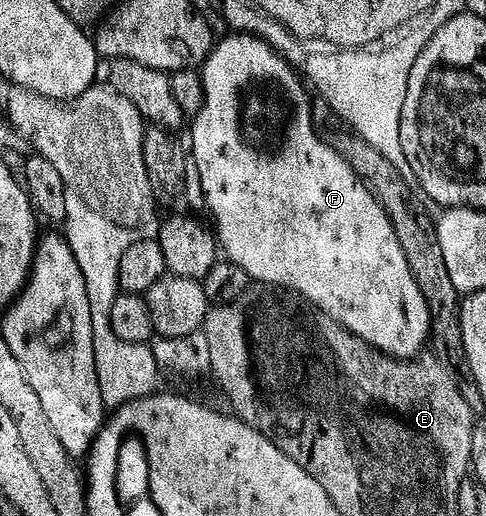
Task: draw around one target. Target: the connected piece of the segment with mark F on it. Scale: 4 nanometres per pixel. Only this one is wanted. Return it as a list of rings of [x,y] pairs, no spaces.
[[[232,33],[229,36],[229,39],[224,39],[221,43],[219,40],[213,46],[208,60],[202,64],[204,107],[191,120],[192,147],[190,143],[190,159],[194,164],[195,174],[196,171],[200,174],[198,182],[203,198],[208,198],[208,207],[216,218],[214,230],[223,254],[231,262],[242,265],[242,269],[246,269],[246,273],[257,284],[283,287],[299,293],[319,311],[325,311],[327,315],[334,317],[334,321],[338,321],[350,333],[362,337],[362,341],[366,341],[377,351],[393,355],[395,359],[417,358],[429,346],[432,318],[426,305],[426,297],[422,297],[422,289],[418,289],[418,281],[414,281],[414,273],[410,273],[406,253],[398,241],[398,233],[394,233],[394,225],[384,212],[383,205],[376,198],[373,188],[357,177],[343,155],[333,149],[331,142],[327,138],[320,139],[319,133],[316,132],[316,123],[312,120],[313,96],[305,80],[298,74],[297,68],[280,54],[277,48],[272,47],[265,39],[259,39],[257,35]]]

